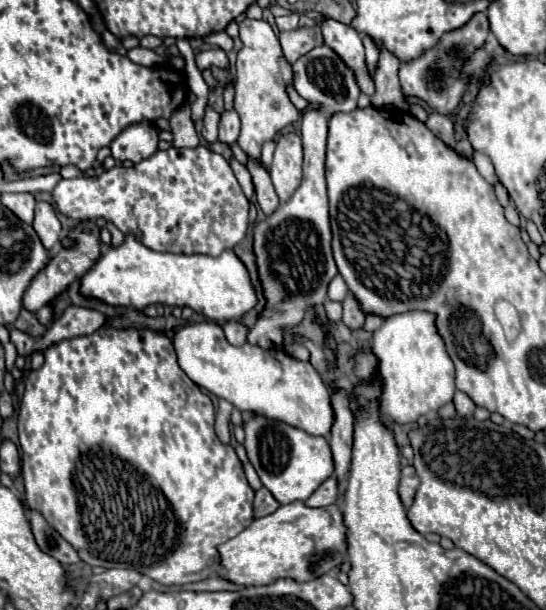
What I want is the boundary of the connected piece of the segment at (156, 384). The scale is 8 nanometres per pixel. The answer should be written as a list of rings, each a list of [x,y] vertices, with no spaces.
[[[104,327],[92,335],[66,339],[54,343],[44,351],[44,365],[38,371],[30,371],[26,377],[26,389],[18,411],[18,437],[22,447],[22,477],[26,489],[26,501],[30,509],[40,511],[46,521],[76,549],[80,559],[88,565],[100,567],[132,567],[162,585],[184,585],[202,581],[210,575],[220,575],[220,557],[216,547],[240,531],[252,521],[254,491],[250,489],[240,459],[230,445],[222,445],[214,433],[214,405],[212,399],[196,385],[178,365],[172,341],[152,329],[114,329]]]

